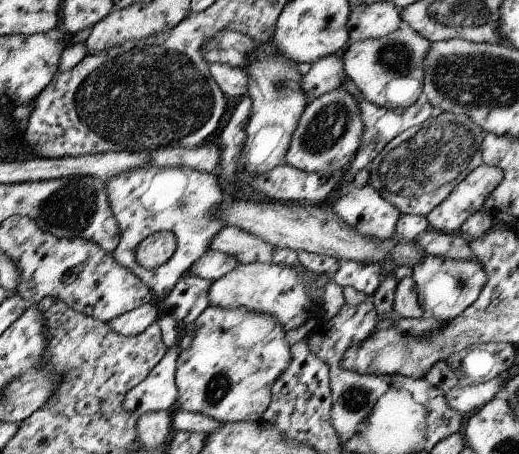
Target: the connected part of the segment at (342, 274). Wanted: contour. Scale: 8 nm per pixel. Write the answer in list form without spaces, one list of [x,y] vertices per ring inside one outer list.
[[[338,260],[339,270],[331,274],[336,284],[343,288],[352,286],[358,292],[364,292],[369,298],[375,295],[376,290],[382,283],[383,268],[379,264],[363,263],[356,261]]]

